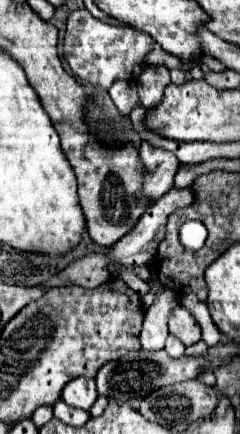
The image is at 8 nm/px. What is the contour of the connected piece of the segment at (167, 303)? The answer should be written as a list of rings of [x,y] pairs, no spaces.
[[[171,290],[157,294],[157,300],[145,310],[145,322],[141,330],[141,348],[143,350],[163,350],[167,338],[167,316],[177,306],[177,296]]]

